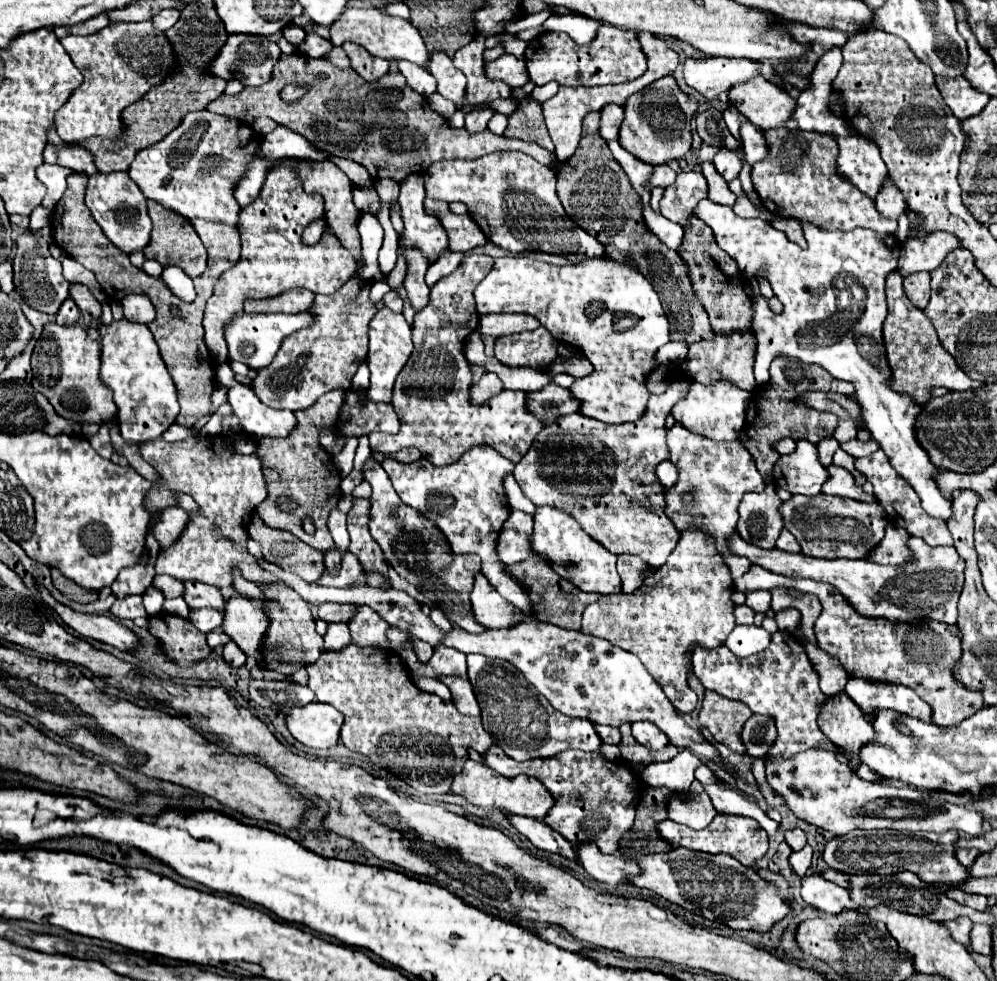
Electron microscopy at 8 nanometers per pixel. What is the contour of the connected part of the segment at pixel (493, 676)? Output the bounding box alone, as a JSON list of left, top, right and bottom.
[466,654,602,762]

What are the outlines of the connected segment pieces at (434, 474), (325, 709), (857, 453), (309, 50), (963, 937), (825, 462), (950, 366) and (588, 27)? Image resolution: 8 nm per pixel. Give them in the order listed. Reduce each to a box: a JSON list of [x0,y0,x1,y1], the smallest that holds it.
[[382,446,532,614],[286,702,342,748],[842,440,880,458],[300,34,332,58],[944,918,972,946],[818,438,840,466],[884,272,980,404],[544,14,600,44]]

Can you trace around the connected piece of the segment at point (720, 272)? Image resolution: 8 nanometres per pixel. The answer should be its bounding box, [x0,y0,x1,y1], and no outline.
[680,218,752,334]

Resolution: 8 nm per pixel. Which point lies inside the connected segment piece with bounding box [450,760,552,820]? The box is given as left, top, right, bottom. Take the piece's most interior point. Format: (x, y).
(477, 783)

